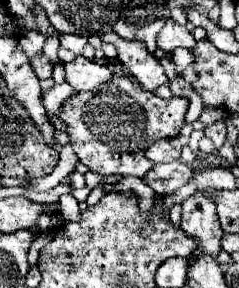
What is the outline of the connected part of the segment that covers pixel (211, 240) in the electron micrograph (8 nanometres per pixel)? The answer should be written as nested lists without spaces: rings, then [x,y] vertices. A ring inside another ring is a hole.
[[[193,194],[183,202],[183,218],[181,218],[181,230],[197,240],[197,248],[189,254],[189,264],[193,264],[197,258],[209,254],[215,256],[221,252],[221,236],[223,230],[219,226],[219,218],[215,212],[215,204],[203,194]]]

